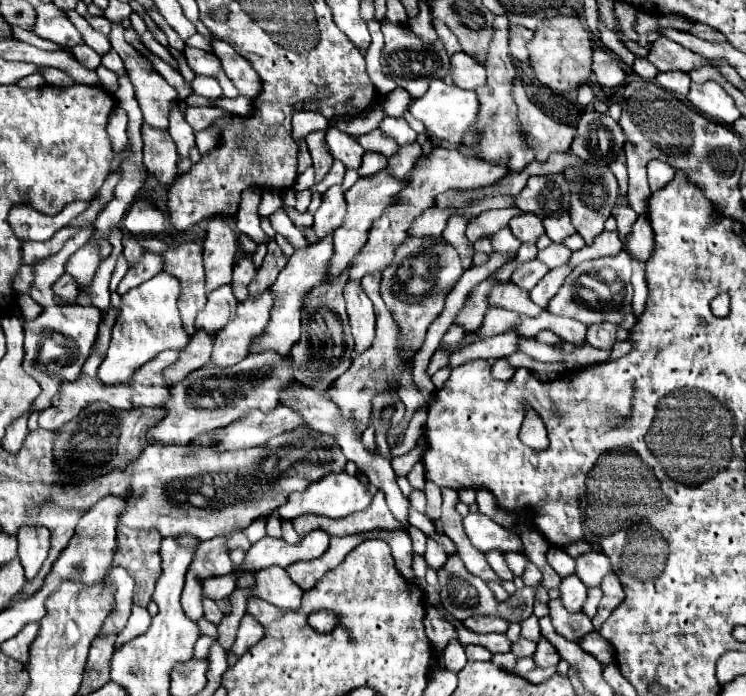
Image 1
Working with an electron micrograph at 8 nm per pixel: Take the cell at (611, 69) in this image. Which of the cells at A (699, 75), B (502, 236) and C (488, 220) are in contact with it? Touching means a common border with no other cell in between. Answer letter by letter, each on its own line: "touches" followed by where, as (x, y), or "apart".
A: apart
B: apart
C: apart

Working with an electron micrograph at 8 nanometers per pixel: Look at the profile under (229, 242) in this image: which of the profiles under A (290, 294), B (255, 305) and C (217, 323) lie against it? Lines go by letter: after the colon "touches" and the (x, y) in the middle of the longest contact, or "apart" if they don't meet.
A: apart
B: apart
C: touches (218, 287)

